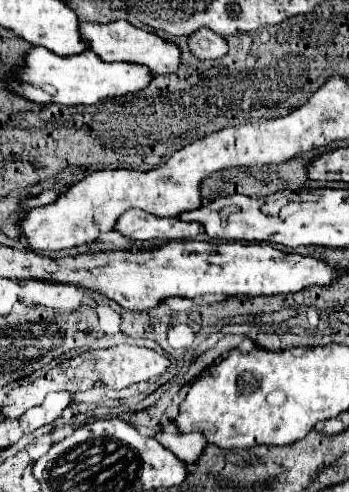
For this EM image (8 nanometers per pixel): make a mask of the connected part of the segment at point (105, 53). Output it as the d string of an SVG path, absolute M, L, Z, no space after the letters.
M118 19L112 23L80 23L82 37L86 37L86 43L90 45L90 51L98 53L104 61L130 61L130 63L140 63L146 65L154 75L166 75L166 73L176 73L180 67L180 47L172 41L162 39L160 35L152 31L144 31L134 27L132 23Z

